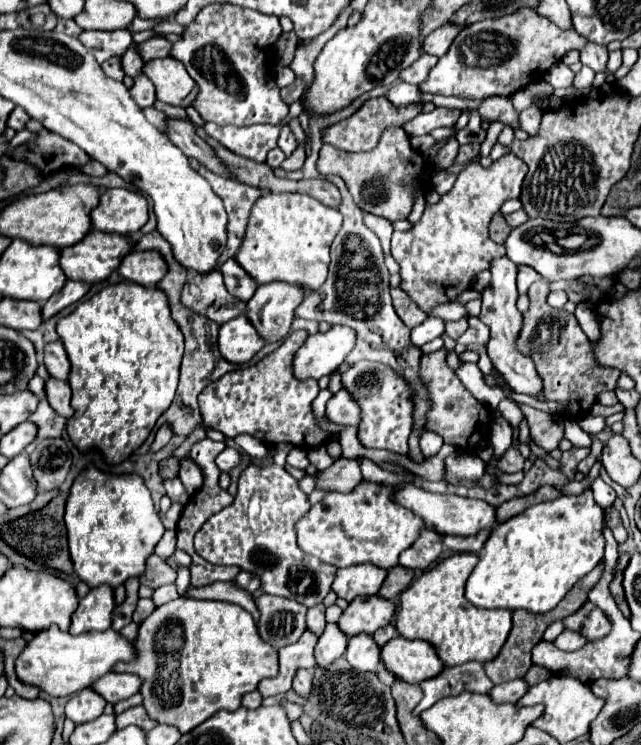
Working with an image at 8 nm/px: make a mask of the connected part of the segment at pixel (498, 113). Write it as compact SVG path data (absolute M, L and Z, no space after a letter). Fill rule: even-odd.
M487 96L479 104L479 114L487 120L499 120L511 128L517 128L517 112L513 110L513 104L505 96Z

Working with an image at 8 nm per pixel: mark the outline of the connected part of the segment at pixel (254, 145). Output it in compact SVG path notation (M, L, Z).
M205 122L203 130L211 136L217 138L227 150L247 156L255 162L265 162L267 152L277 146L277 136L283 124L277 124L275 128L271 126L219 126L215 122Z

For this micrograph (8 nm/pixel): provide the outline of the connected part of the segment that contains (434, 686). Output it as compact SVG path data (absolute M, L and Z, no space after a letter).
M463 664L455 668L445 668L439 676L423 680L419 686L423 690L423 700L415 706L415 716L447 696L459 696L461 692L487 694L493 688L493 682L485 674L483 664Z

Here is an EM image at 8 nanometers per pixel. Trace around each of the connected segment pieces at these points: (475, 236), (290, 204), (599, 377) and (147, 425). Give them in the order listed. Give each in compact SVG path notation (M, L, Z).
M513 152L501 156L495 160L489 168L483 168L480 157L477 156L473 162L469 162L459 174L453 184L453 188L441 196L437 204L425 206L425 212L417 224L413 224L411 232L393 232L391 240L391 254L395 262L401 266L401 288L413 298L413 302L423 310L429 312L435 304L451 302L459 292L471 288L471 280L481 272L489 268L489 262L493 258L499 258L505 254L505 248L495 244L489 234L487 226L495 212L499 212L501 204L505 200L517 198L521 194L521 182L527 174L527 164L519 160Z
M267 192L253 204L247 232L235 260L257 280L257 284L285 280L315 290L327 278L329 248L341 222L339 210L321 204L309 194Z
M539 280L529 288L529 310L523 314L523 328L519 332L517 338L517 348L521 350L521 354L529 354L531 360L535 362L535 368L543 380L543 390L539 394L541 402L557 402L559 404L559 412L569 418L569 420L581 420L585 418L593 404L597 402L597 396L605 390L615 390L617 388L617 380L619 380L619 372L611 372L611 368L595 368L595 364L591 364L591 342L585 336L585 332L581 330L581 326L577 324L575 316L569 314L567 310L557 310L551 308L547 304L547 294L549 294L549 282L547 280Z
M117 282L117 284L111 284L111 286L105 286L103 290L99 290L95 296L83 300L69 316L63 316L59 322L57 322L57 334L67 350L67 356L71 360L71 374L69 374L69 386L73 390L73 396L71 396L71 406L75 410L75 416L67 422L67 432L69 432L69 438L77 444L79 450L89 450L89 448L97 448L101 450L101 454L105 456L105 460L109 464L119 464L121 460L125 460L127 456L131 456L149 436L151 428L155 426L155 422L159 420L159 416L169 408L171 400L175 398L175 390L177 390L177 382L179 382L179 368L181 368L181 358L183 358L183 334L177 326L177 322L171 318L171 310L169 310L169 302L167 302L167 296L163 294L161 288L145 288L141 284L135 284L135 282Z

